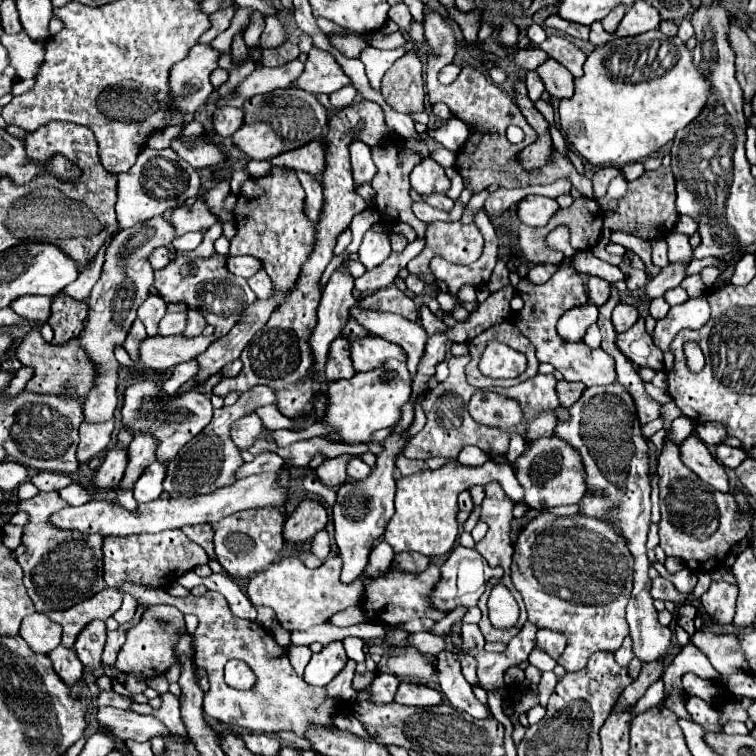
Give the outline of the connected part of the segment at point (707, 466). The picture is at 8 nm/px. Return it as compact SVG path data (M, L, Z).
M691 435L681 443L679 449L681 449L681 459L683 459L685 467L695 471L695 475L699 475L699 479L713 485L717 491L723 491L723 493L729 491L725 467L715 461L709 447L701 439Z

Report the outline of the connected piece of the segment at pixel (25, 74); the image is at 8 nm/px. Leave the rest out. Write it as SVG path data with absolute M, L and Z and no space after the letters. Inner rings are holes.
M23 30L17 35L3 35L1 43L9 53L9 65L15 67L19 79L33 79L43 63L43 45L37 45Z

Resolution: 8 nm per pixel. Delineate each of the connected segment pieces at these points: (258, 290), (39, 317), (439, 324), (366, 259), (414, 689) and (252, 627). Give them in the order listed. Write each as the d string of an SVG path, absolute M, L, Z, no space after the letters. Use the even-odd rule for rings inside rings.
M259 271L257 275L253 275L249 279L249 287L253 289L253 293L259 297L259 299L271 299L277 295L277 289L275 289L275 283L271 283L271 277L265 273L265 271Z
M25 295L15 299L15 303L11 303L11 309L29 321L45 321L49 319L49 313L51 313L51 299Z
M422 305L419 311L420 320L423 328L430 337L437 333L444 333L447 331L448 327L444 322L436 317L428 308L427 305Z
M369 229L359 247L359 261L365 265L365 269L373 269L381 265L389 257L389 253L391 253L389 237Z
M401 681L399 691L395 695L395 701L401 705L419 705L419 707L427 707L427 705L437 705L443 701L439 691L433 691L427 685L415 685L411 681Z
M121 583L117 587L121 593L129 593L135 597L141 605L157 605L157 603L169 603L175 605L179 611L193 613L199 619L199 627L195 631L197 647L195 647L195 665L199 669L205 669L209 675L209 693L205 695L203 711L227 725L243 727L257 733L279 733L279 731L293 731L297 737L307 735L307 727L311 723L319 725L333 725L333 717L339 711L349 713L349 705L341 699L329 697L325 687L313 687L297 677L289 663L289 649L295 645L311 645L315 639L327 639L331 625L317 625L309 631L293 631L291 643L287 647L277 645L277 641L265 633L265 629L259 623L239 619L231 613L225 597L215 591L207 591L201 597L187 595L187 597L171 597L167 591L157 587L143 587L135 583ZM229 659L239 659L255 671L257 683L247 689L233 689L223 679L223 667Z

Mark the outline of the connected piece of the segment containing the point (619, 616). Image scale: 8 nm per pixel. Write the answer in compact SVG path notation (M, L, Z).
M551 511L533 517L515 543L511 565L511 581L523 595L529 621L567 637L567 647L557 659L567 671L583 669L595 651L617 651L629 635L625 605L635 563L613 525L585 515L577 521L577 525L565 525Z

